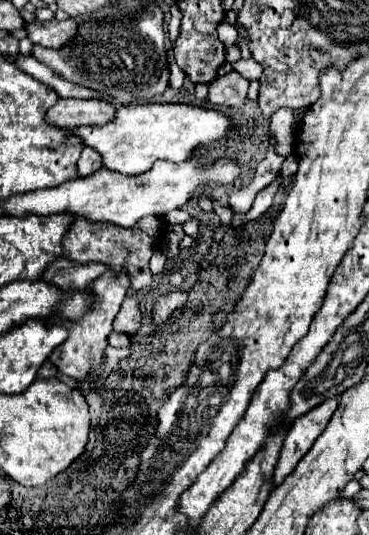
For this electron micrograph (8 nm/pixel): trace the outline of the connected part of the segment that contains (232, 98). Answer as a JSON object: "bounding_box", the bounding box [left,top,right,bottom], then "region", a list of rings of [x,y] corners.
{"bounding_box":[208,71,249,107],"region":[[[232,71],[224,77],[218,77],[214,83],[208,85],[208,101],[214,105],[224,107],[242,107],[247,100],[249,87],[248,79],[244,79],[240,73]]]}

